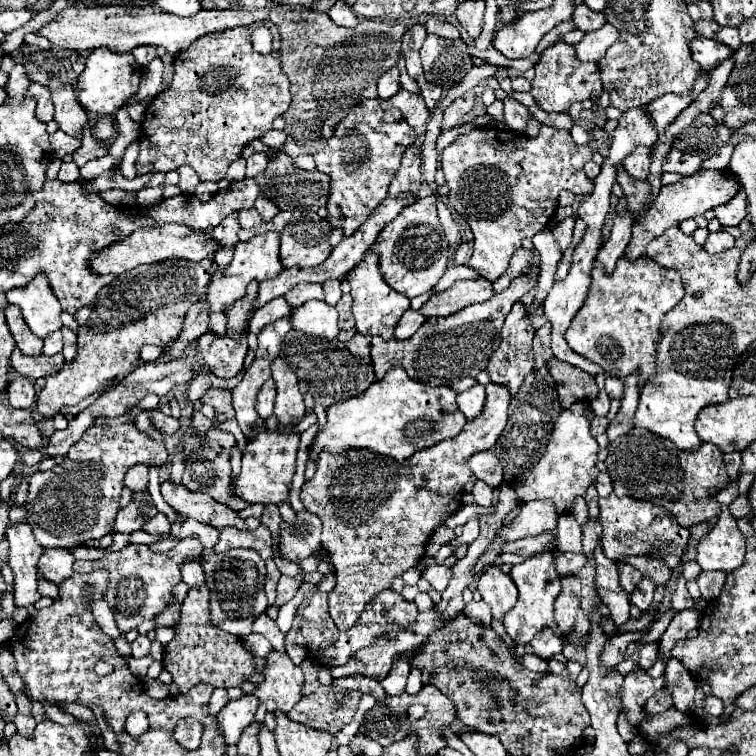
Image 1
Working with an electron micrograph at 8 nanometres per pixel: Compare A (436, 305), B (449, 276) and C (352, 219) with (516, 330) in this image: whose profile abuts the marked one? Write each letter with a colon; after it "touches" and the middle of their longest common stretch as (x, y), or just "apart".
A: apart
B: apart
C: apart

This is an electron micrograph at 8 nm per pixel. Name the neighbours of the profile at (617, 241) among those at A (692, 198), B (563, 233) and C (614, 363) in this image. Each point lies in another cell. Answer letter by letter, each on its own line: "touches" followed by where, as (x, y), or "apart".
A: touches (631, 230)
B: apart
C: touches (603, 266)

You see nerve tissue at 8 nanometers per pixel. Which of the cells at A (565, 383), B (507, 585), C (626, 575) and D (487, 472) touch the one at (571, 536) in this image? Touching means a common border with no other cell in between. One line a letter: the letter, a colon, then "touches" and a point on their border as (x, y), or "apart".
A: apart
B: apart
C: apart
D: apart

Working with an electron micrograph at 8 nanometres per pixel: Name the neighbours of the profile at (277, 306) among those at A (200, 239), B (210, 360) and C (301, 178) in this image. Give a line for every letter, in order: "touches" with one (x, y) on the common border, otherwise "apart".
A: apart
B: touches (247, 343)
C: apart

